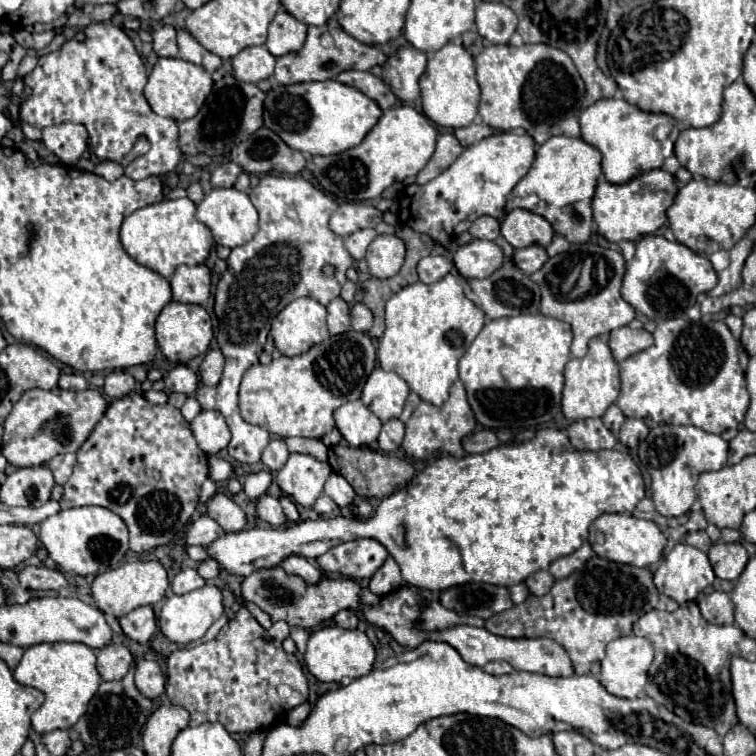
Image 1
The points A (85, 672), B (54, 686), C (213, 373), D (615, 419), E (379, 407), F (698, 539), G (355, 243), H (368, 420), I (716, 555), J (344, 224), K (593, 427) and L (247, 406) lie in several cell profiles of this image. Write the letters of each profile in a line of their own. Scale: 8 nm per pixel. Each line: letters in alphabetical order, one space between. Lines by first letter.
A B
C
D
E
F
G
H
I
J
K
L

